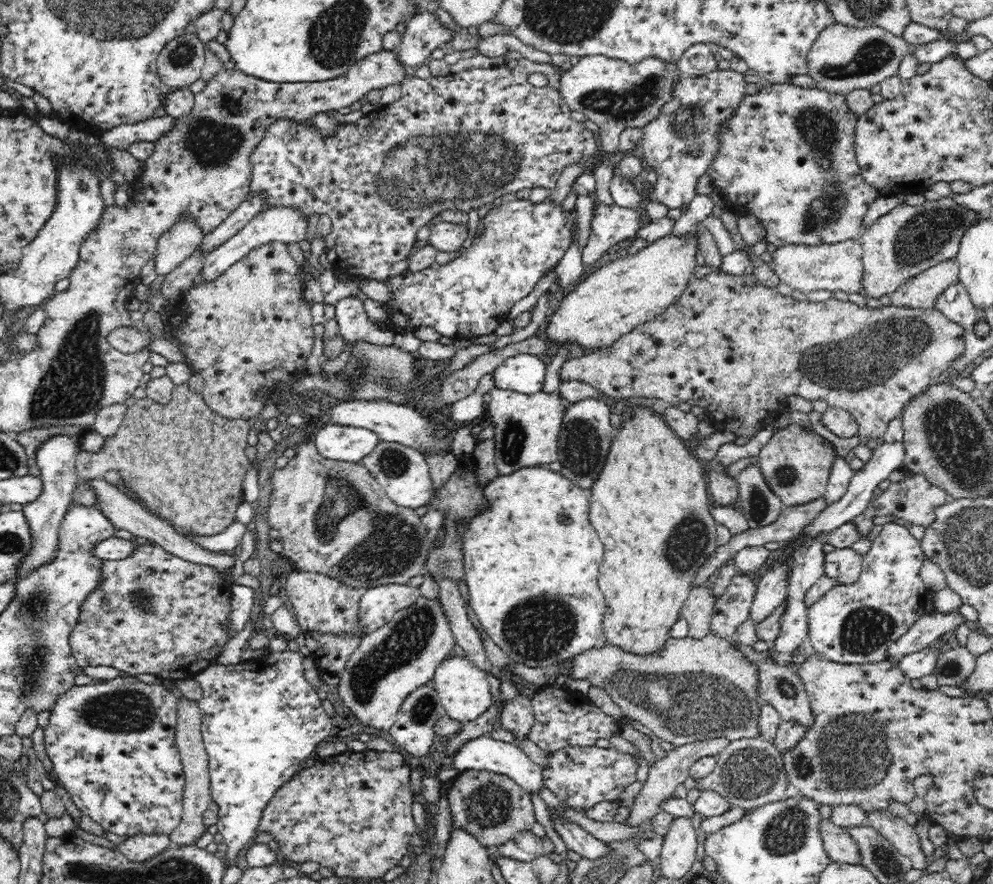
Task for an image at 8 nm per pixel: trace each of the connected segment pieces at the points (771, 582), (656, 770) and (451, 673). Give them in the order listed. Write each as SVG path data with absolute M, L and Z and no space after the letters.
M776 561L757 582L757 592L751 607L750 619L757 624L772 616L772 612L787 600L790 567L784 561Z
M718 737L708 740L698 740L696 742L689 742L684 745L674 747L667 752L667 755L660 760L654 761L654 764L649 768L649 775L647 780L643 783L642 789L636 796L634 803L630 807L630 815L625 824L628 826L640 826L646 820L659 813L661 803L667 799L678 784L683 783L686 778L689 778L689 768L701 758L706 756L718 756L726 746L729 740L724 737Z
M452 655L441 662L432 677L434 690L444 707L446 715L462 724L478 719L492 703L492 694L486 672L476 667L469 659Z

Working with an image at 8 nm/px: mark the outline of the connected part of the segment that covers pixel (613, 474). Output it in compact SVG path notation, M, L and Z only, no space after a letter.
M626 407L621 413L623 417L622 428L614 434L614 440L610 444L604 468L596 482L592 484L592 498L590 498L590 522L596 528L600 540L604 542L604 560L598 576L599 586L602 588L603 596L606 600L606 613L604 616L604 637L603 641L607 645L616 646L625 652L634 655L654 655L662 653L666 642L670 640L671 627L678 621L684 602L688 599L693 590L693 582L699 566L704 564L704 560L718 548L716 545L716 522L710 514L709 506L712 500L706 481L706 475L702 467L703 462L691 452L680 440L679 436L666 424L661 414L655 412L652 407Z

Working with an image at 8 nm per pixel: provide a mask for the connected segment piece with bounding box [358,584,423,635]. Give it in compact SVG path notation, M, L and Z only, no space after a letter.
M388 584L368 588L359 603L358 621L362 623L363 634L385 626L398 610L415 604L423 595L419 588L409 584Z

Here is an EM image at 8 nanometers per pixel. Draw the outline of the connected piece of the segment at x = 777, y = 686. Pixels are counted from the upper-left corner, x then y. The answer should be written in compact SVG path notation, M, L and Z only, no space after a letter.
M771 658L754 664L759 674L757 696L760 703L773 706L782 721L810 728L814 724L814 715L798 672L789 666L779 666Z

